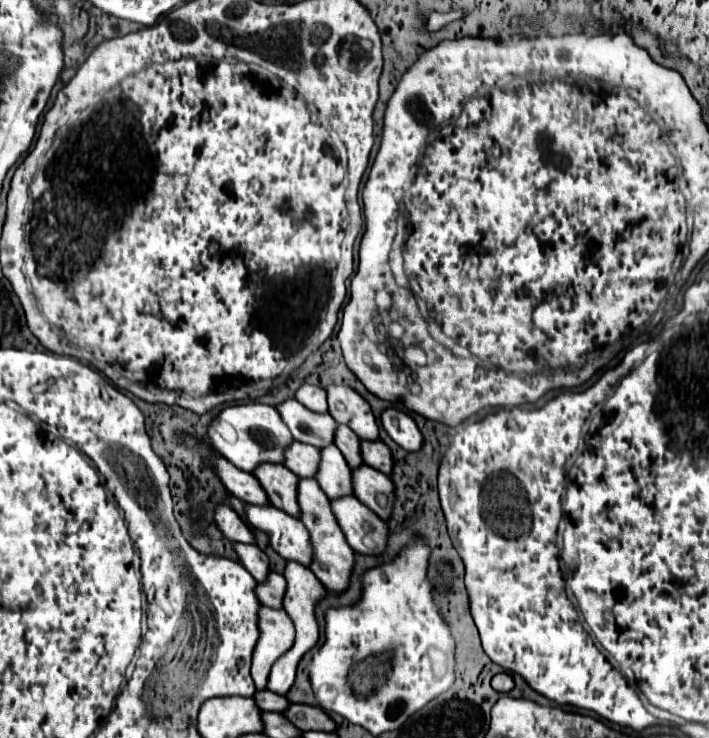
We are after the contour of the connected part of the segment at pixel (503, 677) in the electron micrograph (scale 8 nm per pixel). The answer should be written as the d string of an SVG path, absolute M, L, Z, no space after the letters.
M500 673L500 675L494 675L492 677L492 687L498 691L498 693L508 693L514 689L514 681L508 673Z

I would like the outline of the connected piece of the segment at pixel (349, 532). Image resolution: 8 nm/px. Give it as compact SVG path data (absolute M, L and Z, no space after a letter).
M342 497L332 501L332 511L356 553L374 555L374 549L368 543L374 543L380 553L386 551L388 543L388 525L356 497Z

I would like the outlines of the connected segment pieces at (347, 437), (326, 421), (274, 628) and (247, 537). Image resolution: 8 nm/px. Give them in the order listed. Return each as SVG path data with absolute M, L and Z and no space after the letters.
M340 425L336 431L336 447L342 451L346 463L350 465L350 469L364 465L362 463L362 453L358 451L358 435L354 435L354 431L350 431L350 427Z
M288 399L276 409L280 411L284 423L288 425L296 441L310 443L318 449L334 443L334 427L338 427L338 423L328 413L312 413L306 407L302 407L296 399Z
M260 609L260 639L252 659L252 679L256 689L266 689L270 667L294 643L294 623L284 609Z
M218 505L216 507L216 515L214 515L220 531L230 539L230 541L236 541L236 543L256 543L252 531L248 529L248 525L228 507L228 505Z

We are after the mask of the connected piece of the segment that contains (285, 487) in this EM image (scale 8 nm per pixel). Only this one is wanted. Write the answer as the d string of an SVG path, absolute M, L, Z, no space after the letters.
M262 463L254 469L254 477L260 481L274 507L298 517L298 475L284 465Z

